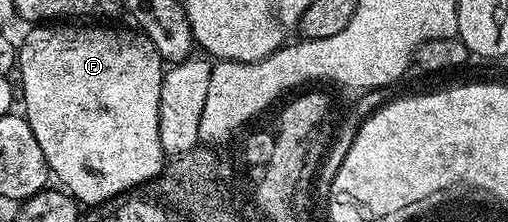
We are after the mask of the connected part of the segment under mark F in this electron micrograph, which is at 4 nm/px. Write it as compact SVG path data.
M67 22L52 23L50 26L31 26L23 36L23 44L17 48L17 77L21 85L21 108L27 117L29 126L33 130L33 138L41 146L41 154L45 154L48 169L60 180L62 187L71 193L83 206L98 206L111 201L123 192L129 192L146 184L153 177L158 176L165 167L165 153L161 144L161 130L159 129L159 103L161 102L162 80L165 71L163 56L153 46L148 36L142 31L130 32L127 28L70 28Z

